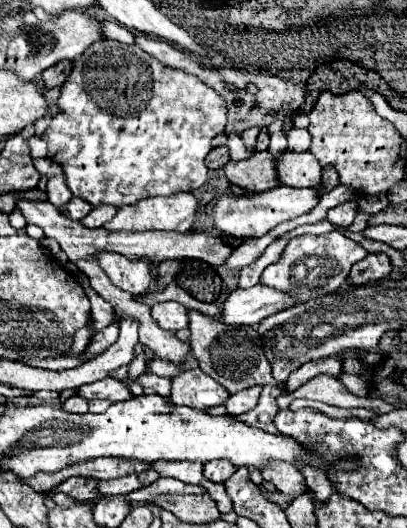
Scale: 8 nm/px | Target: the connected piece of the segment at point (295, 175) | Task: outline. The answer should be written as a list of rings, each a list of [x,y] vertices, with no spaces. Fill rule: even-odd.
[[[310,151],[304,153],[282,153],[278,157],[278,177],[288,187],[314,187],[320,189],[322,165]]]

